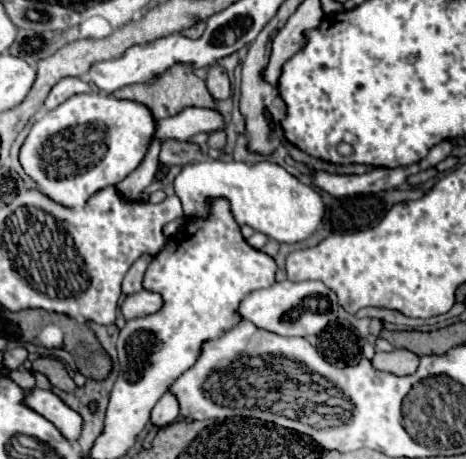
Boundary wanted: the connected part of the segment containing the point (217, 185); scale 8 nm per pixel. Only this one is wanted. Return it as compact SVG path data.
M209 160L187 164L175 178L175 194L183 202L185 216L205 216L209 208L207 198L225 196L239 226L249 224L257 232L263 232L269 238L285 244L297 244L307 240L319 228L325 216L323 198L315 188L301 184L285 168L267 160L255 166L247 166L245 162L235 160Z

